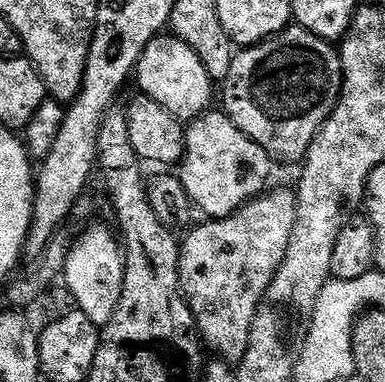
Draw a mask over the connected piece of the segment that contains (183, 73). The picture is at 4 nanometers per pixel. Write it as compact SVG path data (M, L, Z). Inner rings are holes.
M173 36L153 38L138 58L136 79L145 97L156 100L170 115L179 120L197 118L211 105L210 86L212 80L204 72L204 64L180 39ZM166 37L166 38L165 38ZM210 102L210 103L209 103Z

